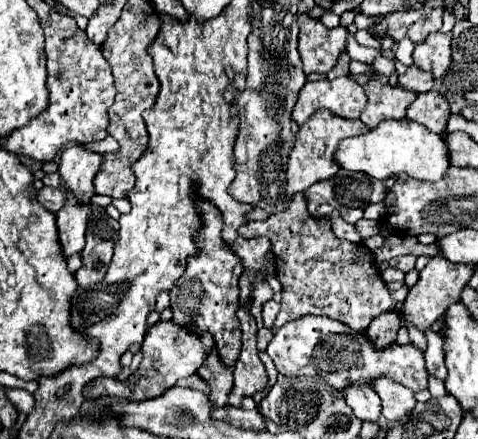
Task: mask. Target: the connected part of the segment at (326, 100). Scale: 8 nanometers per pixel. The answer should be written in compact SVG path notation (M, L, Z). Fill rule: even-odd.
M337 77L333 81L321 79L313 83L307 81L293 107L293 119L297 125L303 125L319 109L327 109L345 119L359 119L365 105L367 97L363 87L349 77Z

